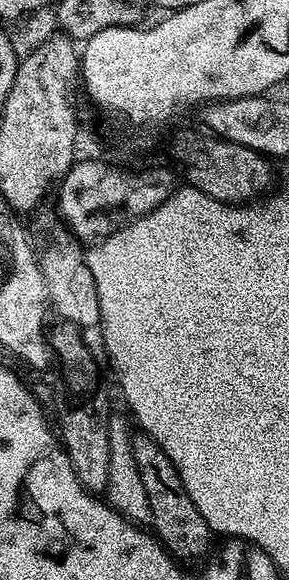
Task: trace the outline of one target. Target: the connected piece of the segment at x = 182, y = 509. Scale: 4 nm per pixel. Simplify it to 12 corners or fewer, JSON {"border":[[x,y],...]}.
{"border":[[143,434],[130,442],[151,531],[177,561],[214,536],[174,462]]}

